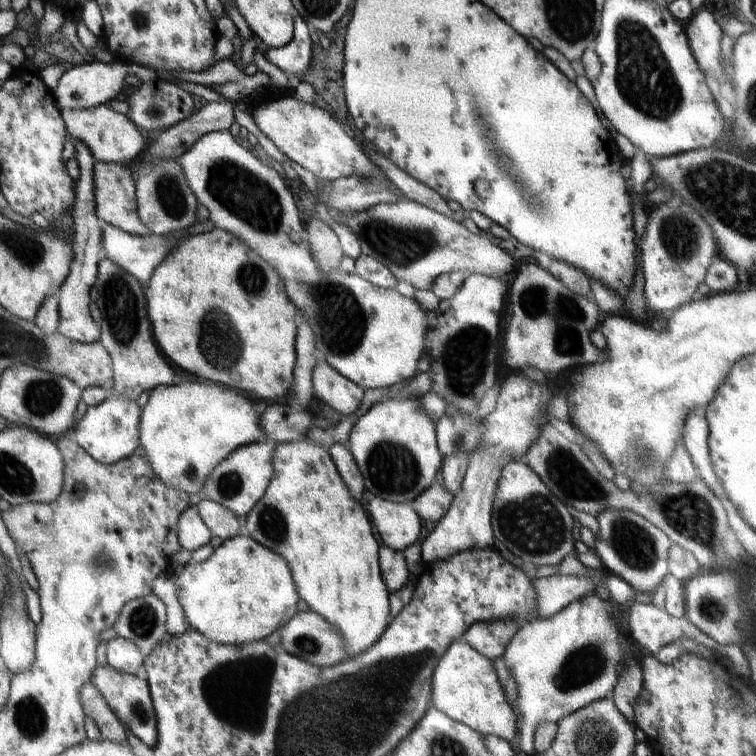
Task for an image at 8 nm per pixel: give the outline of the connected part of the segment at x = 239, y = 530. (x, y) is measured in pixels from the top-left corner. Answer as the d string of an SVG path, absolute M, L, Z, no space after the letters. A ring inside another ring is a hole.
M201 500L197 504L200 518L211 530L212 536L224 541L245 533L243 519L237 517L229 508L213 500Z

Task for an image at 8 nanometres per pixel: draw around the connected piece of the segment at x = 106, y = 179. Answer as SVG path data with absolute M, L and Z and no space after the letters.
M96 161L94 165L94 196L96 205L96 216L100 221L104 221L124 232L131 235L136 235L137 237L147 237L152 234L151 230L140 220L137 213L137 198L135 195L135 180L133 178L133 173L135 167L133 165L128 165L124 163L105 163Z

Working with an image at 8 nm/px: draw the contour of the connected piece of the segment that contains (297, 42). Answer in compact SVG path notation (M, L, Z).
M296 14L293 20L292 40L286 46L269 48L265 54L271 63L283 70L293 81L305 74L310 62L313 42L310 40L308 26L300 14Z

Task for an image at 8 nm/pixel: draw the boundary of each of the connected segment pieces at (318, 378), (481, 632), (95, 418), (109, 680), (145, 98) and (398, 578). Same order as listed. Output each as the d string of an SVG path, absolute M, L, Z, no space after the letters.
M318 361L313 368L314 398L332 406L341 415L354 414L362 402L364 389L340 374L328 361Z
M502 619L488 622L477 622L468 627L461 638L486 658L492 660L503 656L505 648L520 628L521 622L516 619Z
M125 395L110 396L98 406L88 407L79 425L71 431L71 437L78 446L81 446L96 462L111 465L118 460L128 458L138 448L139 424L141 409L137 400L132 401Z
M97 665L92 670L89 681L92 682L92 686L98 688L104 700L110 706L110 710L114 712L121 724L133 734L134 742L144 742L148 748L152 749L157 746L155 710L149 686L145 680L138 678L136 675L115 670L110 665Z
M171 82L138 83L138 90L129 98L121 98L130 106L127 117L148 132L170 128L194 114L192 95Z
M386 545L379 548L379 569L389 593L402 590L411 581L402 552L396 552Z

